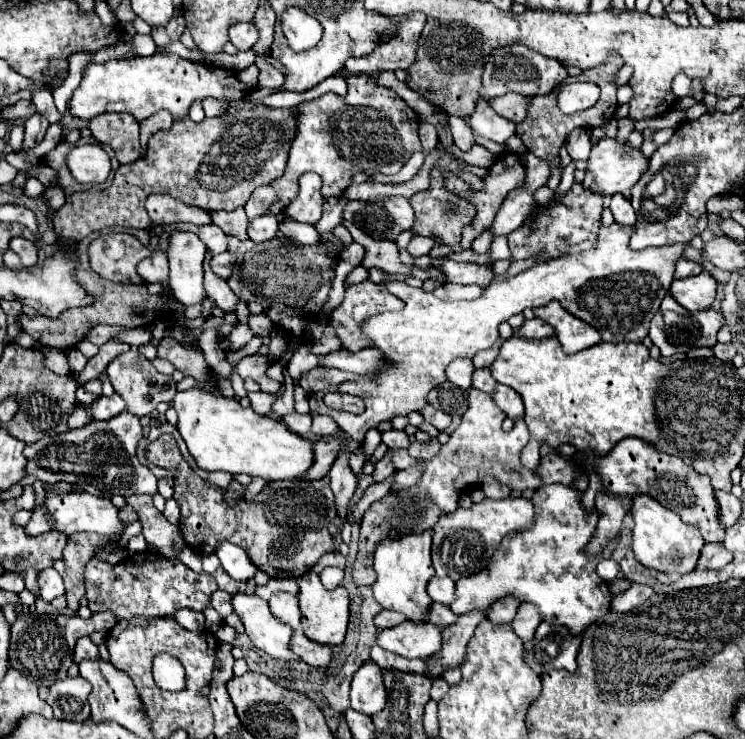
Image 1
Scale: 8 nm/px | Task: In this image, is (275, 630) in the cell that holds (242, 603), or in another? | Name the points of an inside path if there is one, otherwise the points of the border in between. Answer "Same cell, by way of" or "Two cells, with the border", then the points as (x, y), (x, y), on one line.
Same cell, by way of (258, 618)

